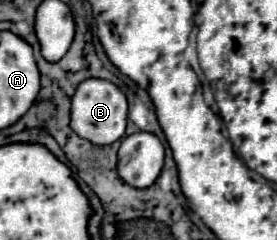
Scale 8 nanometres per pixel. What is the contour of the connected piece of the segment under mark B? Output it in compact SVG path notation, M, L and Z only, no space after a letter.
M91 78L79 84L77 94L73 96L71 104L71 130L81 136L83 140L89 140L91 144L105 146L117 142L125 134L127 126L127 98L125 94L109 80Z

